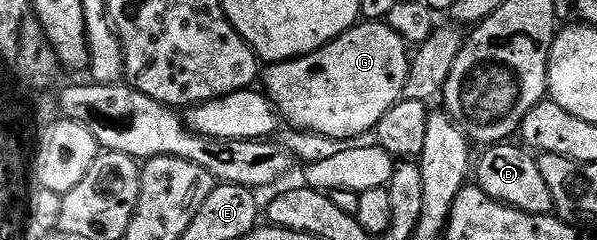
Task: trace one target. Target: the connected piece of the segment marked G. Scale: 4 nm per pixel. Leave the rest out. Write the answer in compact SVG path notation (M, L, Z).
M363 20L315 53L267 64L260 85L291 130L352 140L373 132L387 111L403 100L410 59L406 42L390 25Z

